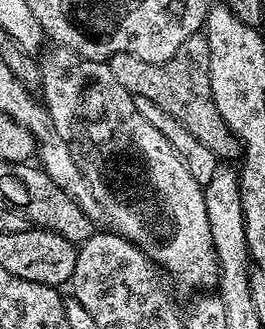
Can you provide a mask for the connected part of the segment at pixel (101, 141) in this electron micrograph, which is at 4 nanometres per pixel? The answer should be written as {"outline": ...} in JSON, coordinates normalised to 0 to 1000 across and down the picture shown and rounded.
{"outline":[[[215,140],[196,152],[211,155],[174,158],[177,152],[170,152],[143,179],[151,195],[151,258],[158,292],[166,289],[158,313],[177,328],[189,359],[196,359],[208,407],[230,426],[257,429],[257,453],[272,483],[291,495],[309,538],[332,556],[336,578],[347,581],[351,599],[362,602],[374,638],[408,663],[404,687],[434,702],[442,714],[457,714],[464,726],[491,729],[521,760],[543,766],[589,802],[592,815],[615,818],[626,836],[626,821],[634,821],[638,839],[630,836],[630,845],[638,851],[649,845],[672,869],[698,872],[702,881],[725,884],[721,891],[796,888],[830,854],[830,796],[792,720],[792,672],[777,660],[777,611],[770,608],[766,565],[732,550],[706,495],[694,492],[687,474],[657,453],[657,441],[642,441],[642,429],[626,429],[626,416],[611,416],[611,404],[596,404],[596,392],[581,392],[581,380],[566,380],[566,368],[551,368],[551,356],[536,356],[536,343],[521,343],[506,292],[475,271],[460,271],[460,258],[445,258],[445,234],[430,234],[430,222],[415,222],[404,188],[374,179],[313,179],[294,161],[279,161],[234,140]]]}

